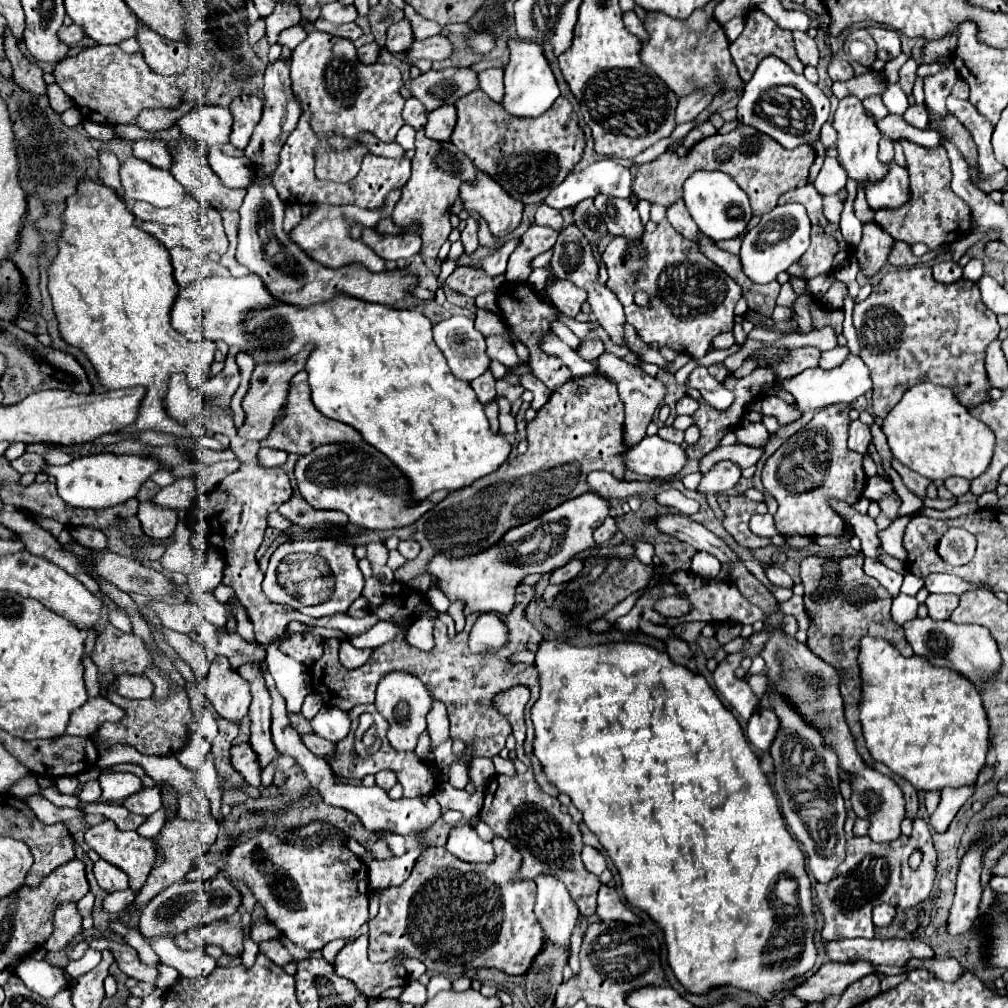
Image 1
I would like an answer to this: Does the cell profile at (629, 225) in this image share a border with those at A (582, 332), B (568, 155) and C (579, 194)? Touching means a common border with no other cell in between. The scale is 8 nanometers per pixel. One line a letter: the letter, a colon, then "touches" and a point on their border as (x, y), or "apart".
A: apart
B: apart
C: touches (611, 195)

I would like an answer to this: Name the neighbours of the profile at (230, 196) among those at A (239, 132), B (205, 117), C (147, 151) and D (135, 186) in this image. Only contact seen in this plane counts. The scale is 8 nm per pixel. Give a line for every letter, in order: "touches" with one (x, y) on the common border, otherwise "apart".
A: apart
B: touches (193, 139)
C: touches (171, 156)
D: touches (177, 180)

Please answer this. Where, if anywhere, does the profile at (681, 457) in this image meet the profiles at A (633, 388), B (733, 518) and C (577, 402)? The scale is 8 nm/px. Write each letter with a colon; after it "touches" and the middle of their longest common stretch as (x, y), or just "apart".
A: touches (637, 442)
B: apart
C: touches (622, 459)

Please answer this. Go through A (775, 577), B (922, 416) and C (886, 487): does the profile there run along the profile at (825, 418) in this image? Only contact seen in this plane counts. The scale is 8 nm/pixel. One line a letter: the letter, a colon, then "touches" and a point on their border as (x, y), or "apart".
A: apart
B: apart
C: touches (863, 486)

